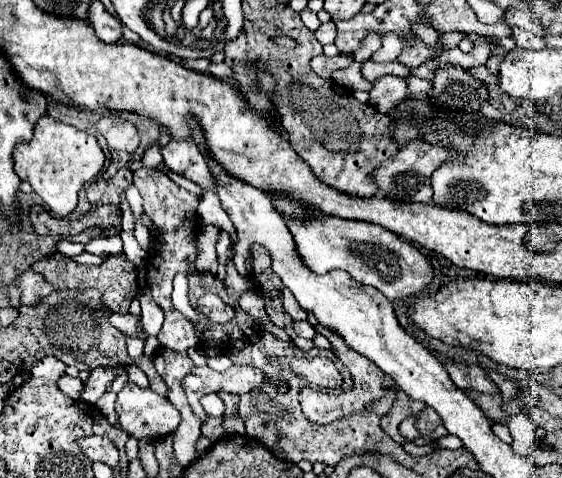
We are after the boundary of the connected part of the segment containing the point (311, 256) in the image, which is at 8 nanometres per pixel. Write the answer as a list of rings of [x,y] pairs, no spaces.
[[[323,216],[311,222],[287,218],[287,226],[307,268],[317,274],[327,274],[333,268],[341,268],[357,284],[377,288],[391,302],[423,292],[433,280],[433,268],[427,258],[413,244],[383,226],[335,216]]]

